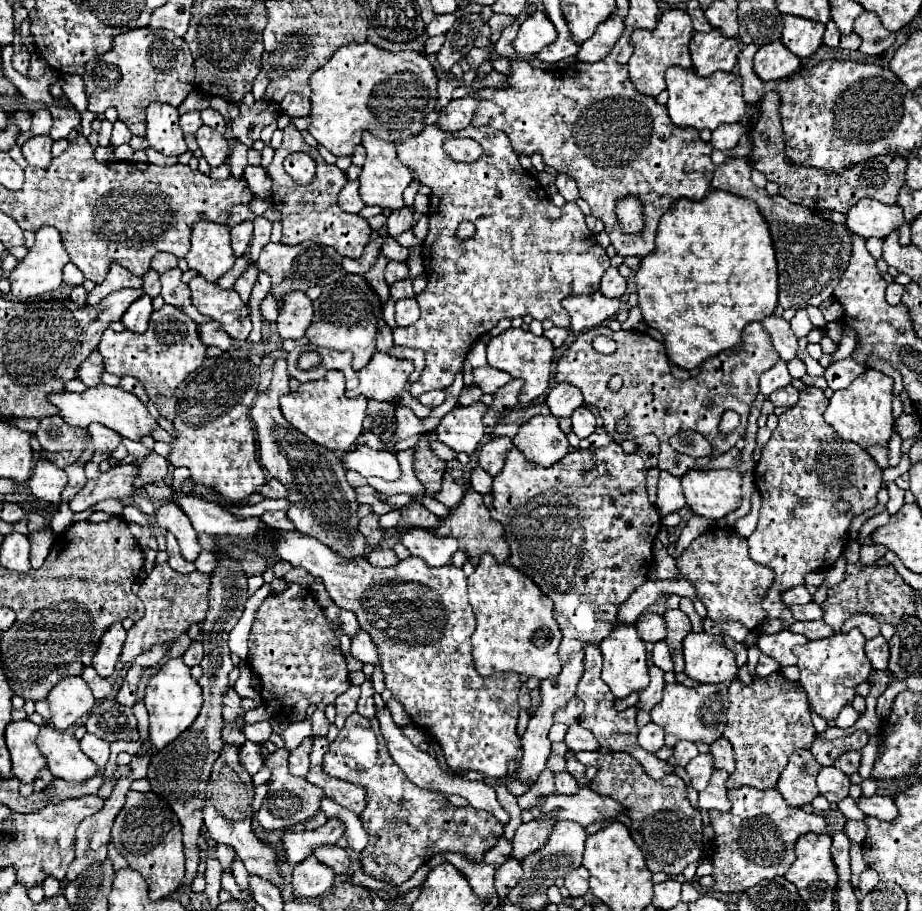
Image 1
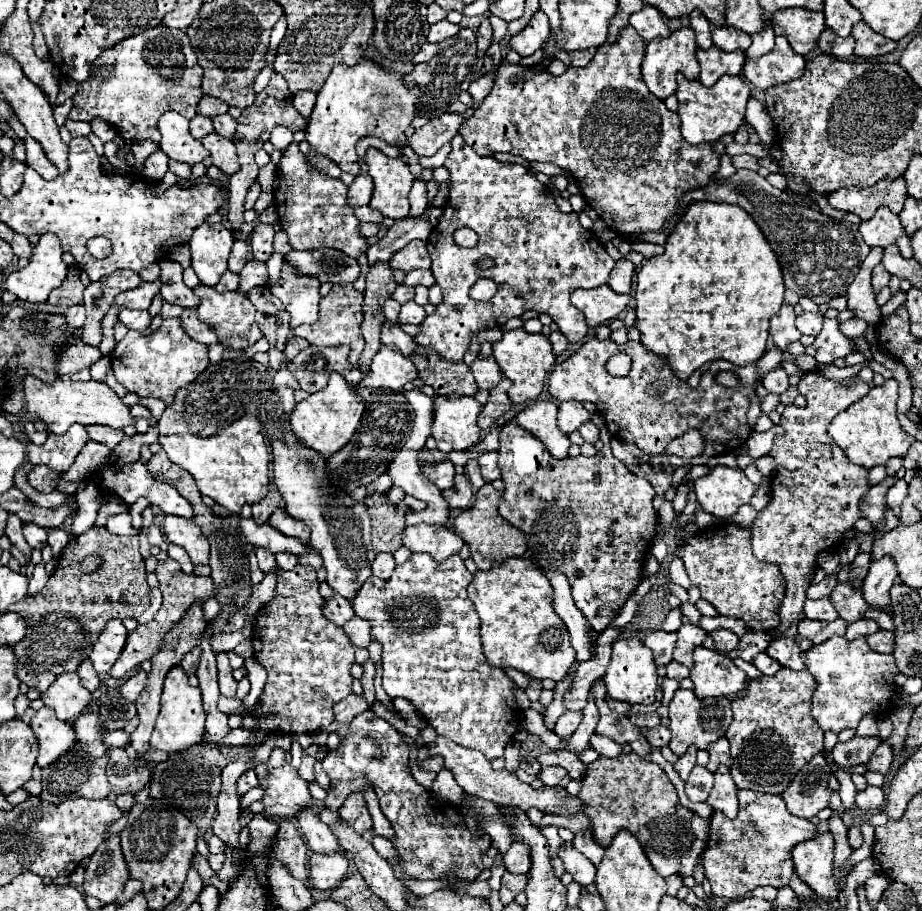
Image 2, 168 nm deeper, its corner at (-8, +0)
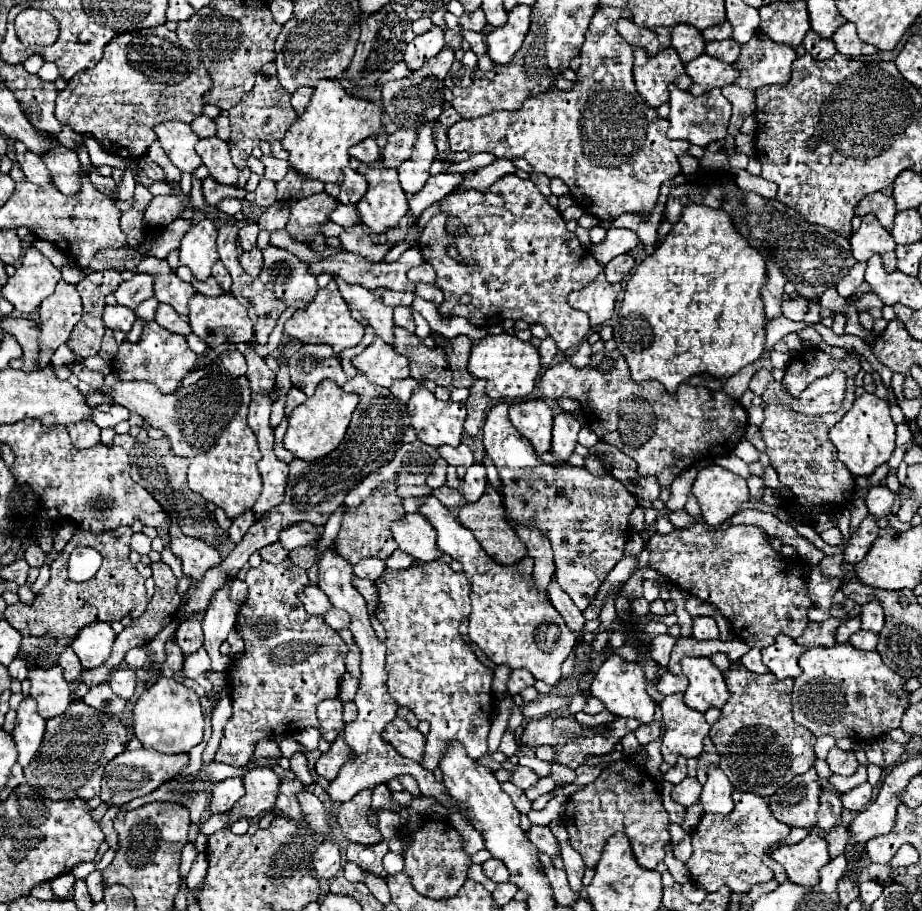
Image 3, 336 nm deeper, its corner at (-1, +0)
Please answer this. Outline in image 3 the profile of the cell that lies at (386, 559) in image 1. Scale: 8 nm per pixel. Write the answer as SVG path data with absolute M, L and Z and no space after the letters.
M370 557L370 559L362 559L358 565L354 565L354 575L376 581L382 575L384 569L386 569L386 563L384 561L378 561L378 559Z

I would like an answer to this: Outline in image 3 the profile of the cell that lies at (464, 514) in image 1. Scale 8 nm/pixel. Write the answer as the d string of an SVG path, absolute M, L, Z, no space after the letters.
M486 487L484 495L474 505L462 505L460 513L458 513L458 521L474 533L474 537L478 539L482 549L500 565L514 565L516 561L526 557L526 545L522 545L518 535L514 533L512 525L506 521L506 513L502 509L502 499L494 487Z

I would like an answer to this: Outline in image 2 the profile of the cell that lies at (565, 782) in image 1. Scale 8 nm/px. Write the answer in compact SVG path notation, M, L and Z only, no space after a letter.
M543 767L539 773L539 779L543 785L559 785L561 779L567 777L567 771L563 767Z

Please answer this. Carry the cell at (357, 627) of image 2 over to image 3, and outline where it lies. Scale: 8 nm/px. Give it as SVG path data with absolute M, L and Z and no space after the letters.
M332 607L332 609L328 609L328 611L324 613L324 621L326 621L332 629L336 629L336 631L350 625L346 613L342 613L342 609L336 609L336 607Z

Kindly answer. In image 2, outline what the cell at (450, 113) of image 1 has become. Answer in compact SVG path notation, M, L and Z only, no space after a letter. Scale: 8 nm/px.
M443 113L441 117L431 119L425 127L417 129L415 135L409 139L409 147L417 155L435 155L459 133L463 121L463 113Z

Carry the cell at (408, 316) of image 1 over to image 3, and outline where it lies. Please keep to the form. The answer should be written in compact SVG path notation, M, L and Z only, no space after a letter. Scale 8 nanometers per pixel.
M396 307L396 309L394 309L394 323L396 323L398 327L404 327L404 329L410 331L410 333L414 333L414 329L416 329L414 317L412 317L412 313L410 313L408 307Z

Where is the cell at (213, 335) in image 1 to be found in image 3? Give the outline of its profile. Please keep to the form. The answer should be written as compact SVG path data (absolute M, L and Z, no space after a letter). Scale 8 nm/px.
M164 303L158 305L154 321L156 321L158 325L162 325L164 329L168 329L168 331L172 331L172 333L178 333L178 335L188 335L188 333L192 333L188 321L184 321L182 317L178 317L178 313L174 313L174 309L170 309L170 305L164 305Z

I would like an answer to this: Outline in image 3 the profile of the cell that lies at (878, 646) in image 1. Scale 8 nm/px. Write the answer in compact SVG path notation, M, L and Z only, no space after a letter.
M856 631L850 635L848 643L856 649L864 649L864 651L874 651L876 649L876 643L878 643L878 637L874 633L866 633L866 631Z

